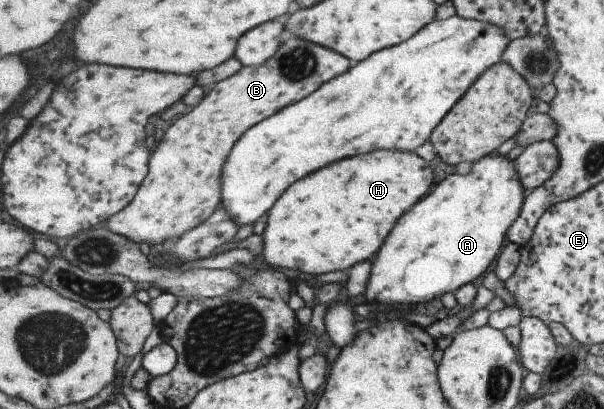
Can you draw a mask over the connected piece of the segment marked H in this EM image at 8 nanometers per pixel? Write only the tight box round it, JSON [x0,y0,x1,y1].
[262,150,434,275]

